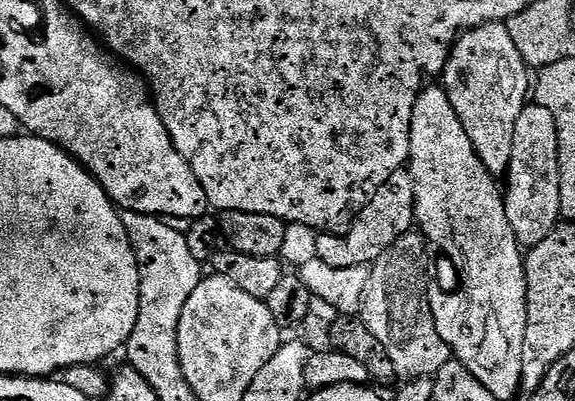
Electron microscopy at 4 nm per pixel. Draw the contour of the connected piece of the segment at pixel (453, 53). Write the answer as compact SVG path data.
M485 23L481 27L475 27L470 31L462 32L456 42L453 45L452 50L449 53L449 59L445 63L445 70L441 74L441 86L444 88L445 93L448 97L448 101L451 107L454 109L456 115L460 119L460 123L464 127L465 135L472 143L472 147L476 151L476 155L480 157L480 161L485 167L490 170L495 171L496 168L501 170L508 164L510 149L513 147L513 129L514 125L517 123L519 113L522 111L524 104L522 100L519 101L517 97L517 83L515 81L515 75L510 68L508 57L505 55L506 51L508 53L509 46L511 45L510 35L508 31L508 26L505 23Z

